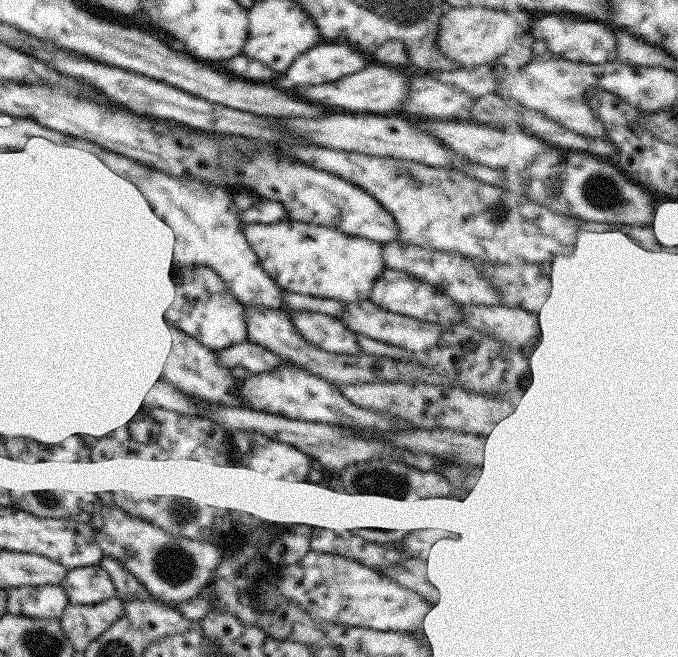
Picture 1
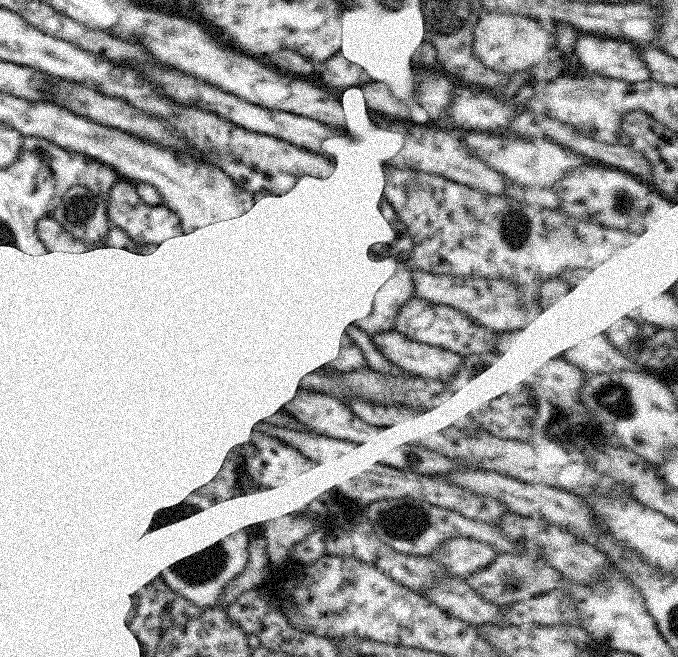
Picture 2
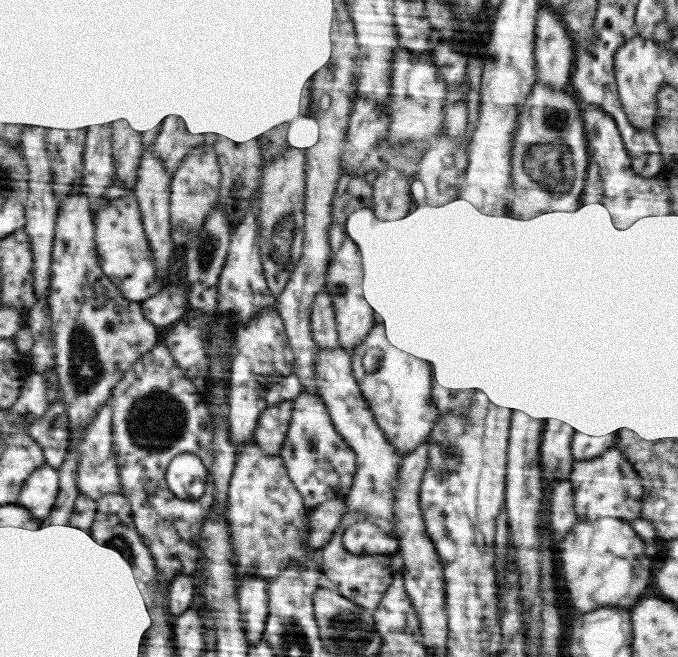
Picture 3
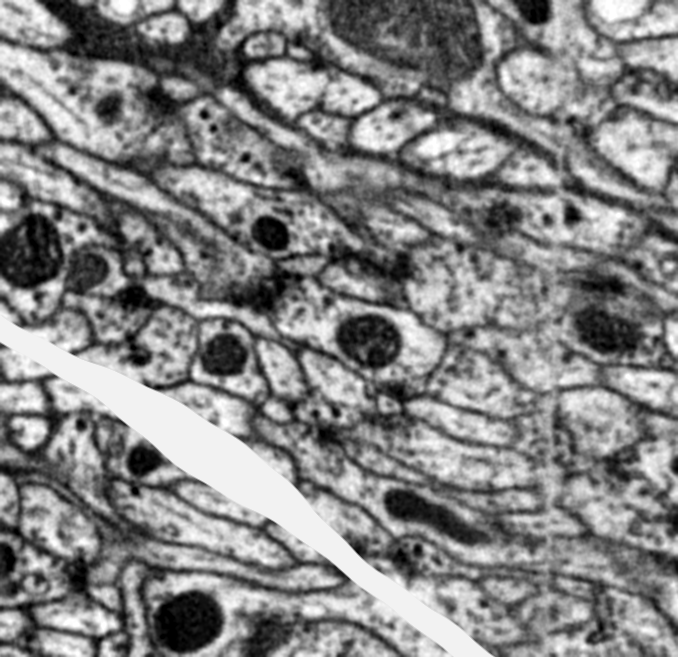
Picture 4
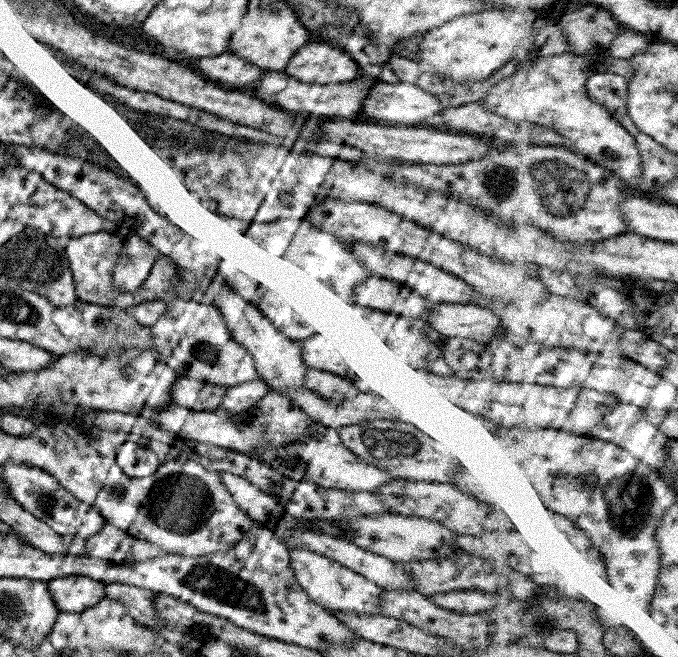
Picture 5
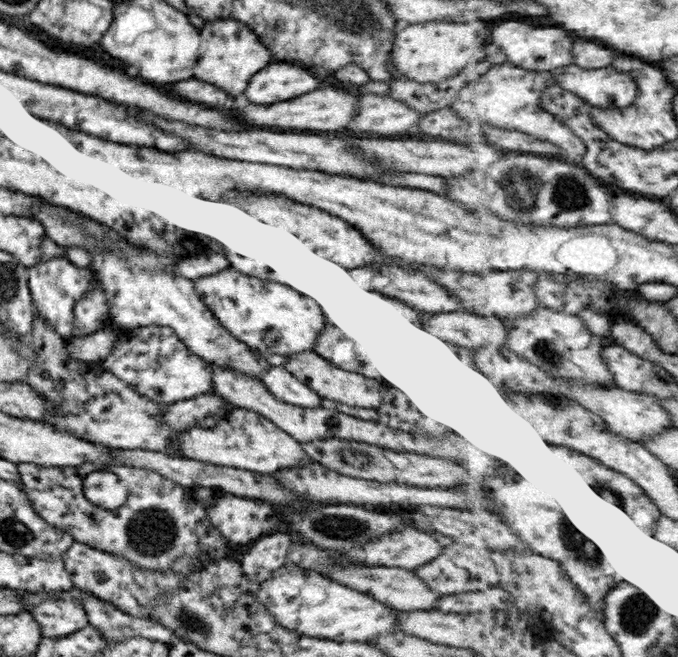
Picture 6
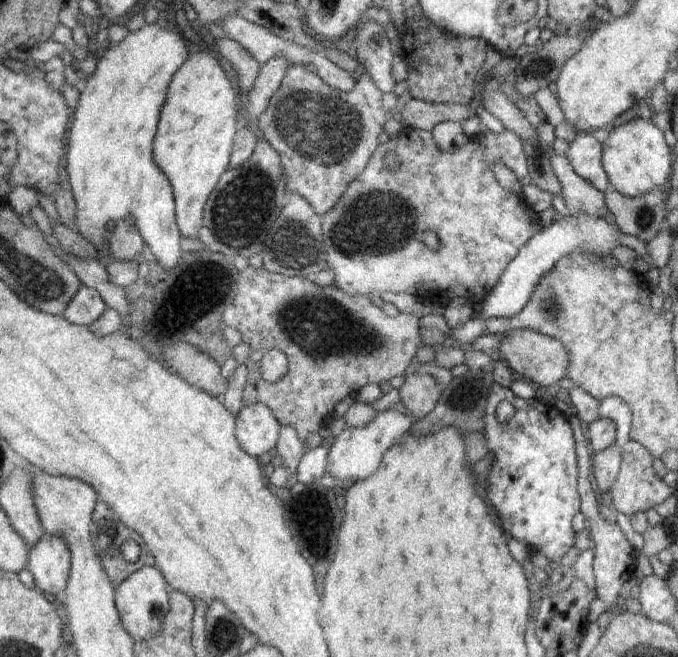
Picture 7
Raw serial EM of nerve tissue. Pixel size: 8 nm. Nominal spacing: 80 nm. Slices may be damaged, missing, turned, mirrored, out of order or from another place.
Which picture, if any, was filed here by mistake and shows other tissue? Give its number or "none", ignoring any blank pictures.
7

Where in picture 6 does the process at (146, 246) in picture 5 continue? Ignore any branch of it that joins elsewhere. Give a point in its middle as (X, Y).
(90, 314)

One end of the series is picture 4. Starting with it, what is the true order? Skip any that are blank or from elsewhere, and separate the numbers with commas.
4, 2, 1, 6, 3, 5

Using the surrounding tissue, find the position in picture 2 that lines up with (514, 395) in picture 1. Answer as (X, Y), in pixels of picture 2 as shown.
(539, 442)

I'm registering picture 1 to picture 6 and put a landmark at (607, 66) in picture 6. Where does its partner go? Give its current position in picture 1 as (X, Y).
(644, 64)

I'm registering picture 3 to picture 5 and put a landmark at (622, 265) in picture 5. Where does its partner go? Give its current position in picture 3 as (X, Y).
(496, 83)

